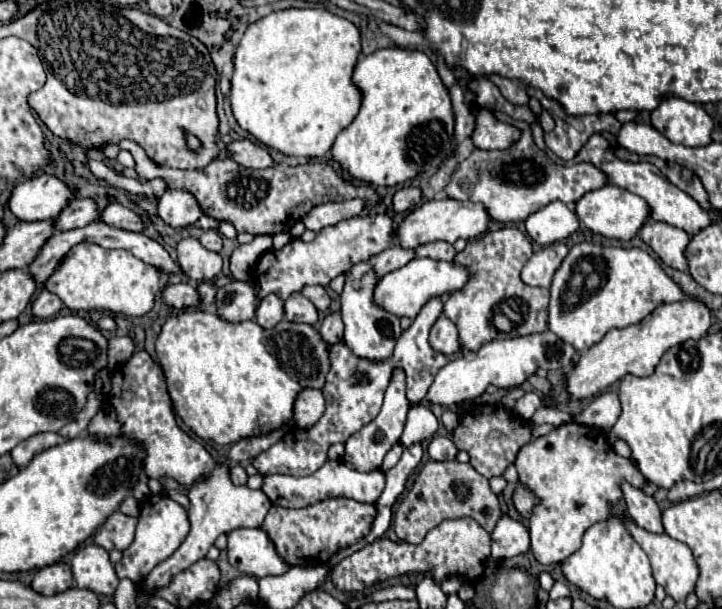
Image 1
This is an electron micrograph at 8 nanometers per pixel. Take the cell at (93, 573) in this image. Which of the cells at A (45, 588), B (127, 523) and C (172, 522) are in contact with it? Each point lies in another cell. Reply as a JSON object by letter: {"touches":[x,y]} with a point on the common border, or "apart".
{"A":{"touches":[72,575]},"B":{"touches":[100,546]},"C":{"touches":[116,573]}}

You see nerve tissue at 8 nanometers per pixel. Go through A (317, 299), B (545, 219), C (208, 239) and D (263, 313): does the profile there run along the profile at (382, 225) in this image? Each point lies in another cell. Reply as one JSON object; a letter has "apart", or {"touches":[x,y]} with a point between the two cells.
{"A":{"touches":[312,284]},"B":"apart","C":"apart","D":{"touches":[274,294]}}

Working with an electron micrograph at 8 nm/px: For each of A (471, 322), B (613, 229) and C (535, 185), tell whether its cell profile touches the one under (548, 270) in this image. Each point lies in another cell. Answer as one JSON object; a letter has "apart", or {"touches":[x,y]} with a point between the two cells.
{"A":{"touches":[524,281]},"B":"apart","C":"apart"}

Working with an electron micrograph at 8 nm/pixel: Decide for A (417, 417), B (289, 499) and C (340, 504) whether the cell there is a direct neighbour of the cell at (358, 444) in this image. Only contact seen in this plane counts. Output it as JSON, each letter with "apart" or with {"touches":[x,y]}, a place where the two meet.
{"A":{"touches":[405,423]},"B":{"touches":[356,469]},"C":"apart"}

